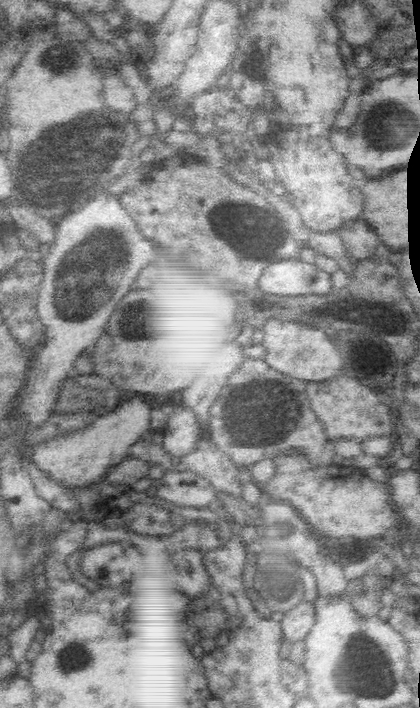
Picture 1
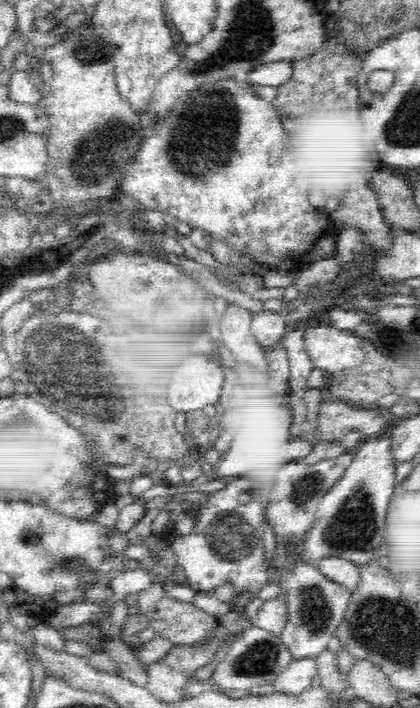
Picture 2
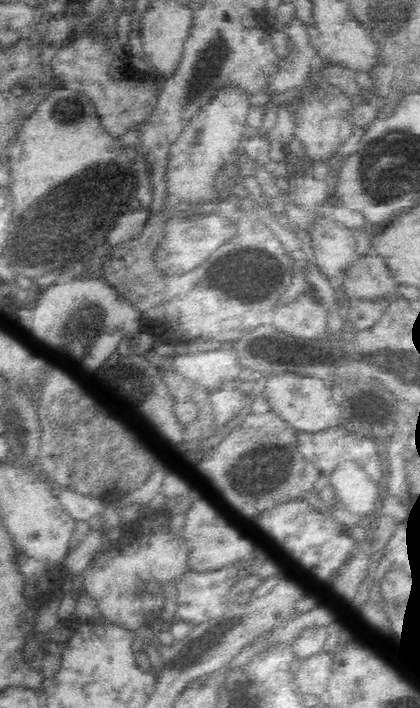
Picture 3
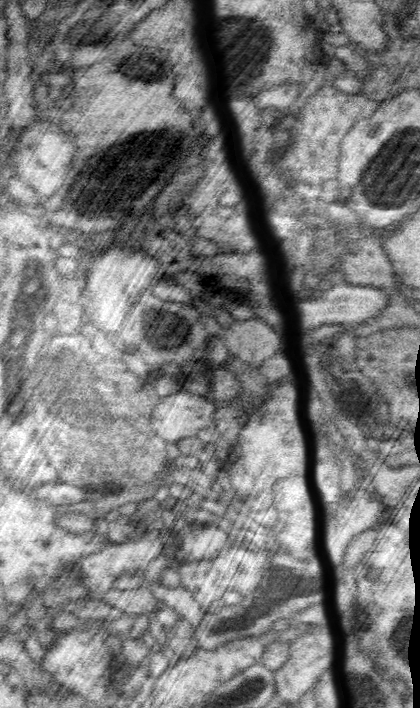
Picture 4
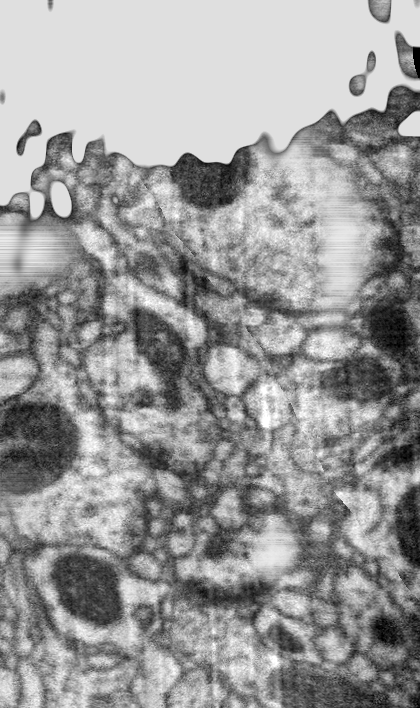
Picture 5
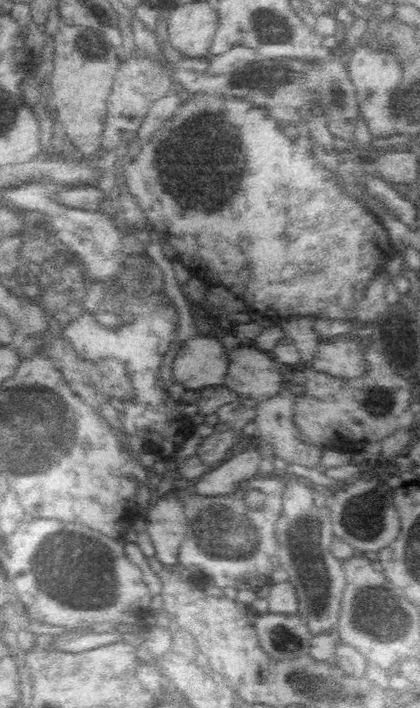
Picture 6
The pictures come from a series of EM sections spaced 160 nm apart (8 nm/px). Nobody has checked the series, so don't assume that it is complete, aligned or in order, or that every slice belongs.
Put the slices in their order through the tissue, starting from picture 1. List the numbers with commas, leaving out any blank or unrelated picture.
1, 3, 4, 2, 6, 5

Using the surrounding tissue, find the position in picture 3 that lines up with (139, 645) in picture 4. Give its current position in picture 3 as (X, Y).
(145, 664)

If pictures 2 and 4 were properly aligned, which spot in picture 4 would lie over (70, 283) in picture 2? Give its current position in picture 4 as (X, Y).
(77, 298)

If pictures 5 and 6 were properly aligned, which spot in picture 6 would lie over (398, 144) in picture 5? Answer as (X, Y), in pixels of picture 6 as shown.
(399, 142)

